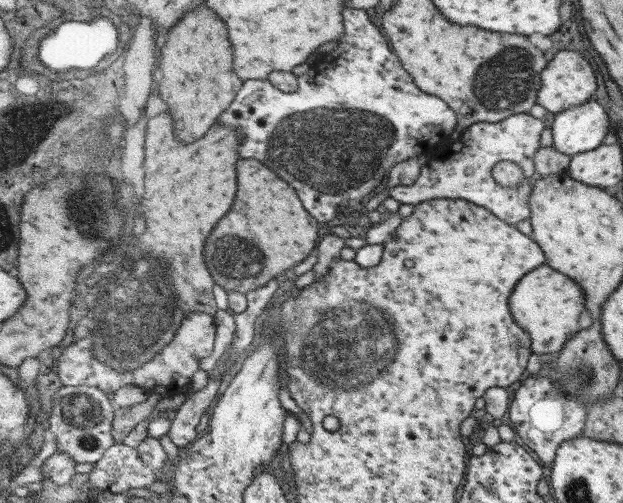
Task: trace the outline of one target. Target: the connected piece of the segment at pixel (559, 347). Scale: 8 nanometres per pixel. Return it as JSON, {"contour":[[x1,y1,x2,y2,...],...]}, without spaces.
{"contour":[[548,264,540,266,525,276,525,280,521,280,510,304,517,323,533,339,533,353,543,356,564,350,569,337,581,332,581,316,587,311,585,287]]}

